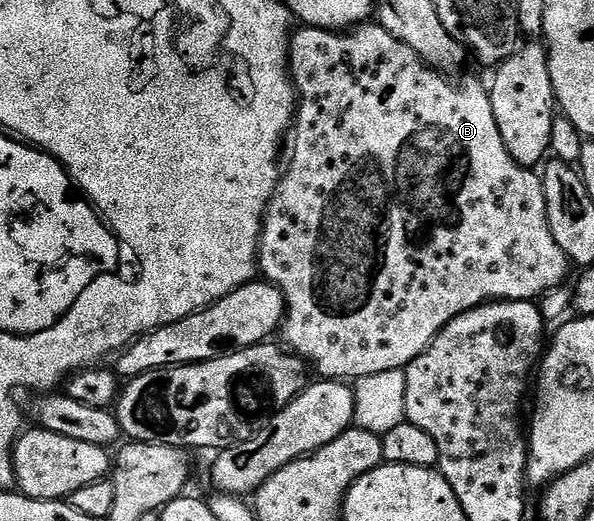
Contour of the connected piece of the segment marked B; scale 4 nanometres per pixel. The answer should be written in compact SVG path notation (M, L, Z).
M365 22L351 30L333 30L330 28L310 28L300 26L293 31L288 45L288 67L292 77L292 83L296 89L298 97L298 107L294 117L294 136L296 132L296 141L292 144L292 161L286 164L286 171L281 175L276 188L272 191L272 197L268 199L268 208L264 211L264 226L260 230L260 250L258 253L258 272L269 284L273 284L277 290L284 295L284 323L282 325L282 336L284 332L283 343L295 355L299 356L301 361L312 363L312 368L320 378L330 380L342 380L345 382L355 382L369 376L370 374L382 374L386 370L403 370L407 368L418 354L422 354L434 342L434 338L444 327L454 318L466 314L471 308L494 300L531 300L543 297L544 293L552 288L559 288L565 283L564 279L568 276L570 262L554 242L554 234L550 234L550 222L546 214L546 198L544 197L544 181L533 169L523 168L514 158L510 158L510 150L506 150L506 142L502 142L502 134L498 130L498 122L494 122L494 110L492 109L492 97L489 89L480 80L464 80L461 84L455 84L455 79L449 78L445 73L429 68L421 60L406 42L394 38L378 22Z

